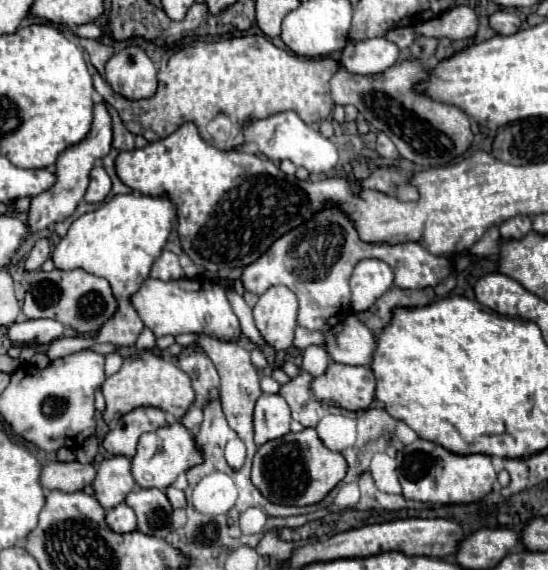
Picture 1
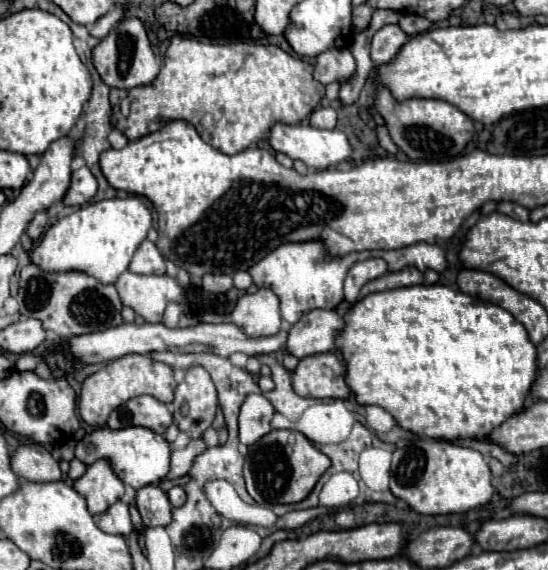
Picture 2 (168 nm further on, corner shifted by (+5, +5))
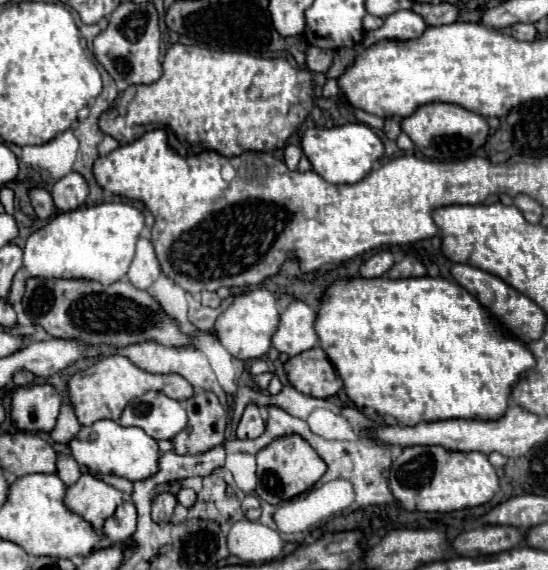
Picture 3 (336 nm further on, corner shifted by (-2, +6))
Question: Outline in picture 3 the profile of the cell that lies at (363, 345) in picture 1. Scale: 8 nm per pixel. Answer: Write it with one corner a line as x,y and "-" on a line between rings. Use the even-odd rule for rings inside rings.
292,302
280,316
280,332
272,338
272,344
278,352
296,356
318,344
318,334
314,330
318,310
306,302

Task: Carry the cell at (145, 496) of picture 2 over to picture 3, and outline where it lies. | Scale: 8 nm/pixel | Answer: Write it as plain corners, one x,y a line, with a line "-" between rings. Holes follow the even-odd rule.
162,492
152,500
152,520
156,524
168,522
176,506
176,496
172,492

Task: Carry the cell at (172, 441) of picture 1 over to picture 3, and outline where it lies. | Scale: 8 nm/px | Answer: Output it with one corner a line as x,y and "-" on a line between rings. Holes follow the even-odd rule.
98,420
92,426
84,426
70,442
72,458
78,464
98,474
114,474
130,482
146,480
158,472
158,442
152,440
142,428
124,428
114,420

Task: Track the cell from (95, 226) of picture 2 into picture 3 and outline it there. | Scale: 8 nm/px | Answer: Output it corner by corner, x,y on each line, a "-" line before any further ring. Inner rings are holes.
102,202
96,206
82,206
72,212
62,212
50,218
46,226
34,230
24,246
24,266
30,276
52,276
52,278
86,278
100,284
114,284
124,278
136,252
138,236
144,228
144,214
140,208
126,202

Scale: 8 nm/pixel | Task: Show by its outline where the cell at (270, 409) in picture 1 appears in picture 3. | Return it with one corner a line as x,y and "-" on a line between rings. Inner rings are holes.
250,402
242,414
242,420
238,424
238,430
236,430
236,436
238,438
258,438
262,436
266,430
266,418
262,414
262,410

